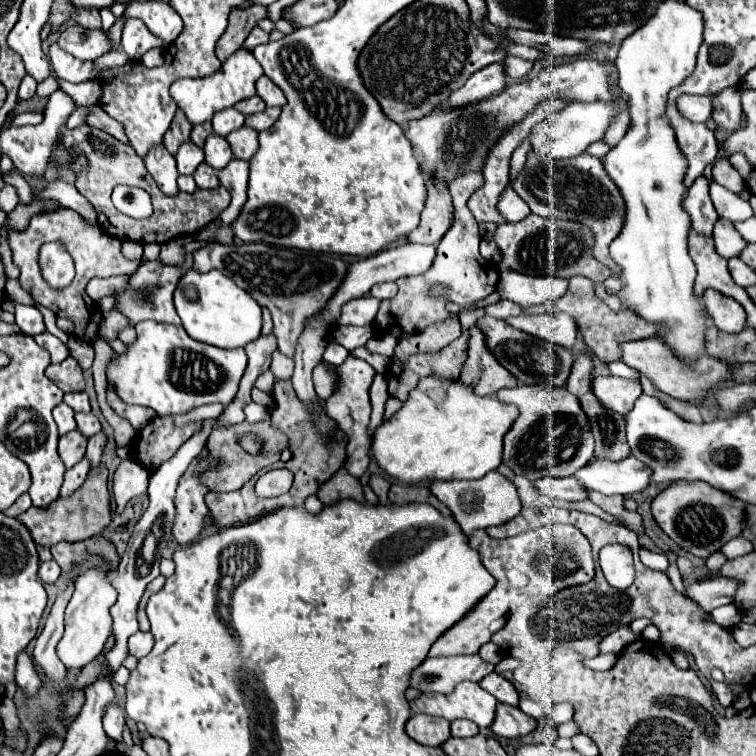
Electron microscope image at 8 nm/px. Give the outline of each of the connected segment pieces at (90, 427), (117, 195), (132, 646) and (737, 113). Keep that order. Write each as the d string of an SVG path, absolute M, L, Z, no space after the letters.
M75 414L75 420L77 420L77 430L81 432L81 434L85 434L87 438L89 436L93 436L93 434L97 434L99 430L101 430L101 422L99 422L99 418L95 416L95 414Z
M117 186L113 190L113 204L117 210L131 218L149 218L153 214L151 198L141 188L131 186Z
M135 632L127 644L129 654L135 658L147 656L151 652L151 648L153 648L153 634L151 632Z
M725 88L725 92L719 92L711 96L713 100L713 120L717 126L725 130L737 130L741 126L741 92L739 88Z

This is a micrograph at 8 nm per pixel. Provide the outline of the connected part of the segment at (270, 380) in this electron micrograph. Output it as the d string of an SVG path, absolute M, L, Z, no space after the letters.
M268 369L267 372L263 372L257 378L257 382L255 382L254 386L259 390L263 390L263 392L267 392L267 394L271 394L275 381L275 376L272 371Z

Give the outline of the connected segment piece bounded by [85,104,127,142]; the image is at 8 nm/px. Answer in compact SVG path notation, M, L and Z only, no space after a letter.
M99 104L89 106L89 114L87 114L87 118L85 118L85 124L107 132L107 134L115 136L115 138L121 140L121 142L127 142L125 132L123 132L123 126L121 126L117 120L113 120L107 112L103 112L103 108L101 108Z

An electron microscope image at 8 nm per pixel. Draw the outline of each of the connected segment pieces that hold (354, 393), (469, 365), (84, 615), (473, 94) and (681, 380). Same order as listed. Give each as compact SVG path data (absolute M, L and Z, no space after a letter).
M349 356L343 366L329 366L333 370L337 370L339 378L339 390L335 392L335 396L331 396L327 400L327 416L331 416L337 426L349 436L349 444L347 444L347 462L345 468L349 474L361 478L363 472L367 470L371 458L369 458L369 434L367 434L367 424L369 424L369 414L371 414L371 404L369 404L369 388L373 384L373 376L377 374L373 370L373 366L369 366L365 360L353 358Z
M477 324L469 328L469 350L467 360L461 370L461 380L465 384L475 384L477 394L481 396L493 396L501 388L513 388L517 386L517 378L497 364L497 358L485 348L485 334Z
M95 566L95 568L89 568L85 574L77 576L75 592L65 610L65 634L57 644L57 654L61 656L61 662L67 668L83 668L103 650L111 634L109 608L115 600L117 600L117 592L111 586L107 568Z
M491 64L487 68L483 68L481 72L475 72L465 86L461 86L457 92L451 92L451 96L441 102L435 110L455 110L455 108L463 108L467 104L479 102L483 98L489 98L497 92L501 92L505 88L505 74L503 74L503 64Z
M657 338L625 342L621 348L623 348L621 360L627 366L643 372L645 376L649 376L649 380L655 384L655 388L659 388L661 392L665 392L677 400L683 400L683 402L699 404L701 396L705 396L705 392L715 388L719 382L725 382L731 378L729 362L717 360L715 356L709 356L709 354L703 354L701 360L697 360L693 364L681 364L681 360L677 360L677 356L673 356L673 350L669 348L669 344L661 344Z

